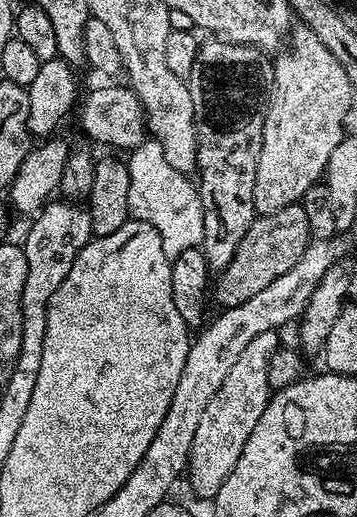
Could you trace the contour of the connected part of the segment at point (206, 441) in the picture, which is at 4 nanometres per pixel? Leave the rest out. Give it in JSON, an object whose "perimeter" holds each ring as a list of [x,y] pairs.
{"perimeter":[[[263,333],[243,349],[234,367],[230,367],[222,387],[218,387],[214,399],[210,399],[206,406],[198,431],[194,431],[194,447],[190,447],[186,481],[192,484],[193,491],[200,497],[216,498],[230,471],[234,471],[234,463],[238,463],[238,455],[242,455],[242,447],[246,447],[246,439],[250,439],[250,431],[254,431],[254,423],[258,423],[258,419],[262,419],[262,411],[266,411],[268,399],[274,392],[268,382],[268,360],[278,348],[274,338],[272,333]]]}

